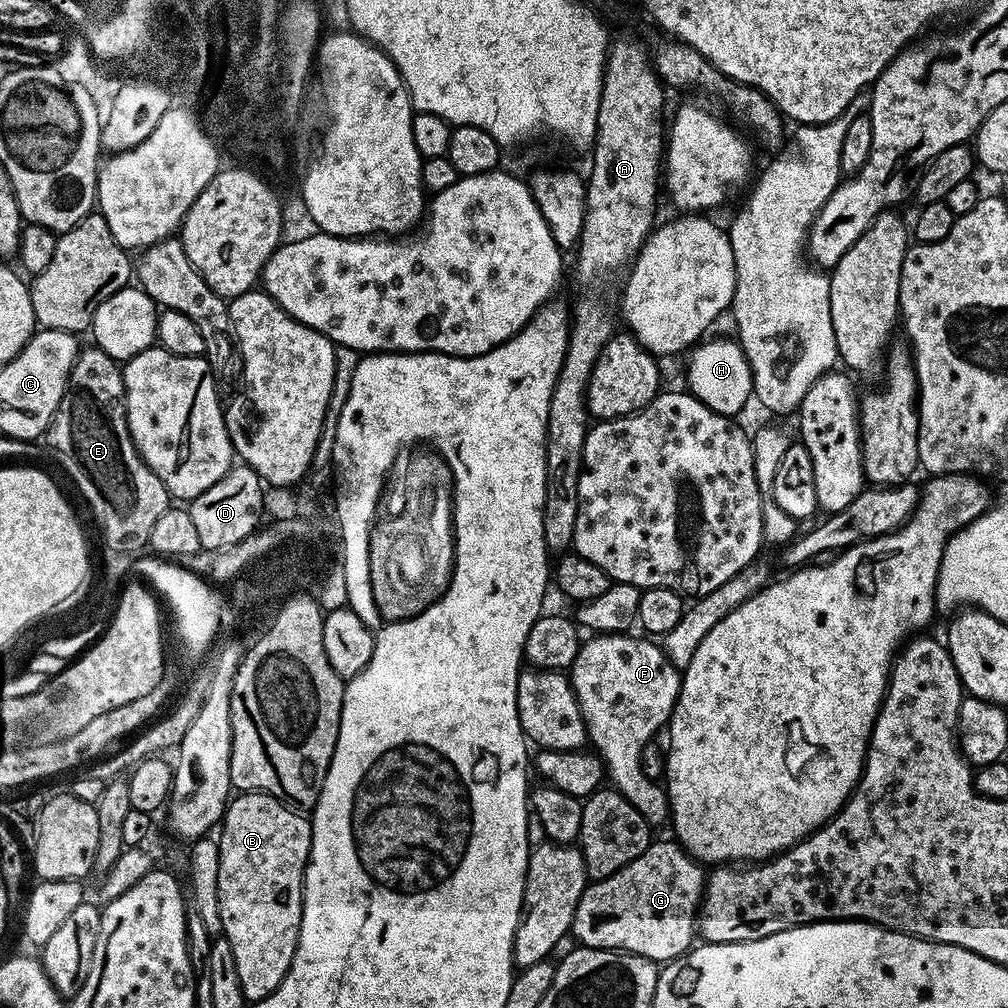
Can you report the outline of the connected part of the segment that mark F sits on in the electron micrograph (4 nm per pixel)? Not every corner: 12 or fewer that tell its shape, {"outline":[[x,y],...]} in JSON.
{"outline":[[596,634],[570,669],[611,787],[653,829],[668,789],[642,750],[672,718],[681,669],[633,634]]}

